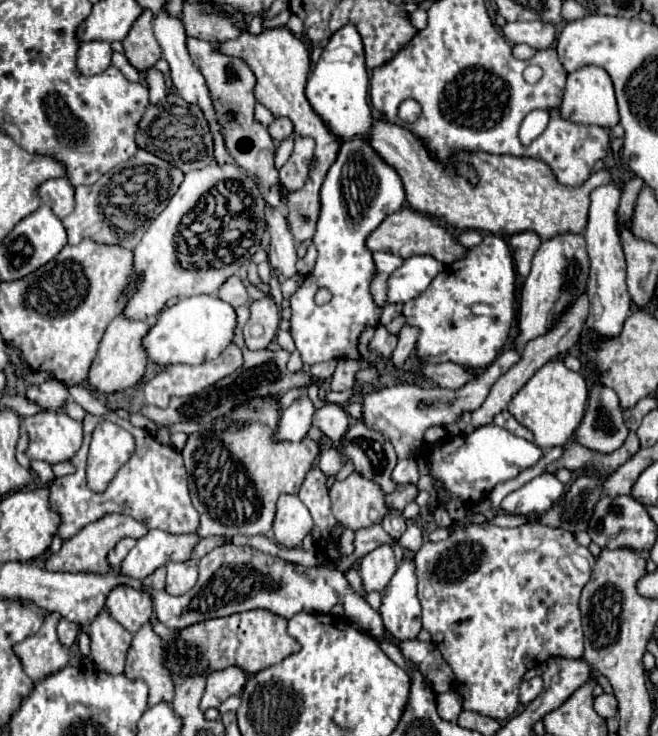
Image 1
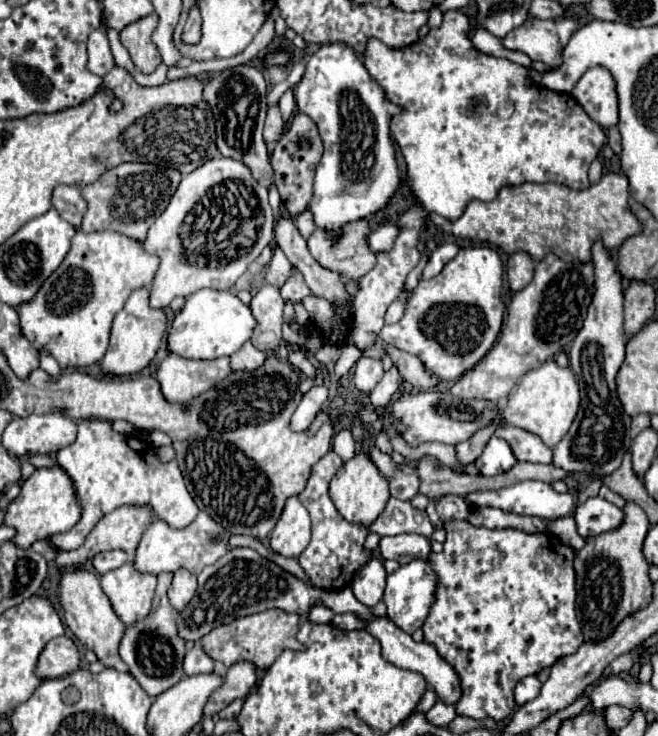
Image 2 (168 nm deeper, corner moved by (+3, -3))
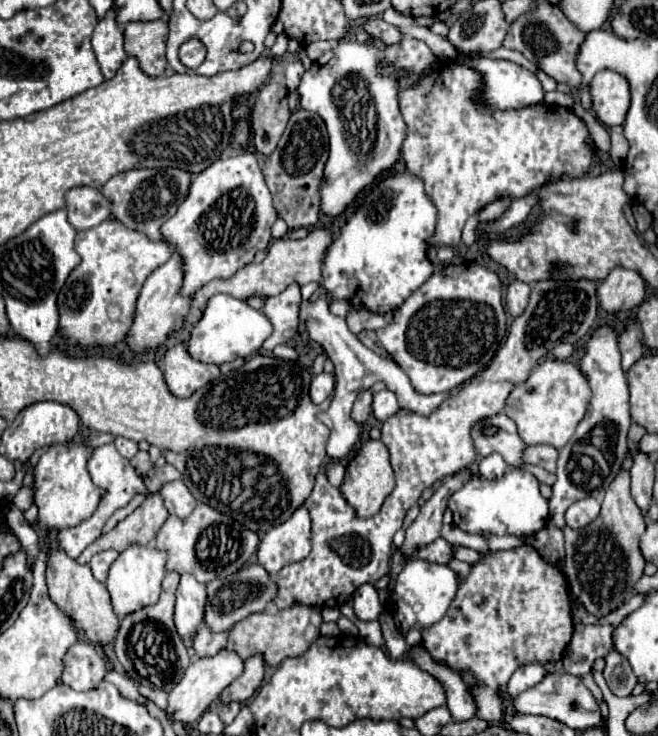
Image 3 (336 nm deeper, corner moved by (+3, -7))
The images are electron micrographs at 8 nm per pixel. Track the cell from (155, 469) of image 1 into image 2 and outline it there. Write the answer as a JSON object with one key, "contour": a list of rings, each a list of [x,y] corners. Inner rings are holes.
{"contour":[[[79,421],[77,441],[57,453],[57,463],[71,475],[75,491],[83,505],[81,521],[66,533],[54,535],[50,541],[59,551],[71,551],[83,545],[87,533],[97,521],[121,505],[151,505],[155,515],[171,527],[187,527],[199,513],[193,497],[189,495],[177,461],[161,463],[145,441],[121,437],[107,421]]]}

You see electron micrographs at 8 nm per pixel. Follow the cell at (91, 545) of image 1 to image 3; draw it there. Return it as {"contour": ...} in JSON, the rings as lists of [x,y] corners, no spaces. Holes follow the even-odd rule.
{"contour":[[[155,493],[155,495],[147,497],[131,515],[127,515],[123,521],[119,521],[109,533],[103,533],[101,537],[97,537],[77,557],[77,561],[89,563],[95,553],[101,553],[101,551],[107,551],[107,549],[115,549],[115,551],[121,553],[129,545],[149,547],[149,545],[153,545],[155,533],[159,531],[159,527],[163,525],[163,521],[167,517],[169,517],[169,513],[163,507],[161,497]]]}

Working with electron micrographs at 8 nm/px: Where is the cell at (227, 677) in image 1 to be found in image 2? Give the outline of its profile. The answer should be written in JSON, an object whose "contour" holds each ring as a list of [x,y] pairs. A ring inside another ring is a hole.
{"contour":[[[249,661],[235,663],[233,667],[229,667],[225,671],[225,683],[223,683],[223,687],[217,689],[209,697],[203,713],[207,717],[211,717],[211,715],[219,713],[221,709],[225,709],[231,701],[245,699],[247,693],[251,691],[251,687],[255,685],[255,681],[257,681],[257,671],[255,671],[253,663],[249,663]]]}

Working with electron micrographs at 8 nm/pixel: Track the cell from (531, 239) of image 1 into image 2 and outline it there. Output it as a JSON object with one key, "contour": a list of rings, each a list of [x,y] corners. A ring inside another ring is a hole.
{"contour":[[[527,253],[511,255],[507,263],[507,281],[509,281],[511,291],[517,293],[519,289],[527,287],[531,283],[533,271],[535,271],[535,265]]]}

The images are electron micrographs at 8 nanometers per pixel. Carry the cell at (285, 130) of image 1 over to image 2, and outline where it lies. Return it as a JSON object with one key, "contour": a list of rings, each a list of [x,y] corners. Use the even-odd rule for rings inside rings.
{"contour":[[[271,105],[271,107],[267,109],[265,131],[263,131],[265,143],[275,143],[275,141],[279,141],[279,137],[281,137],[281,133],[283,133],[283,125],[285,125],[285,121],[281,119],[279,105]]]}

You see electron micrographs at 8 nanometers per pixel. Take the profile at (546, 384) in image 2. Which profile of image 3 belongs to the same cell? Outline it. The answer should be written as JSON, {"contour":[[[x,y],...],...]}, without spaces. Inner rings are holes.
{"contour":[[[545,359],[533,369],[531,377],[523,385],[517,385],[511,391],[505,403],[505,415],[515,421],[519,437],[527,445],[547,443],[559,449],[569,441],[577,423],[583,419],[589,395],[591,391],[587,389],[587,379],[573,363]]]}

